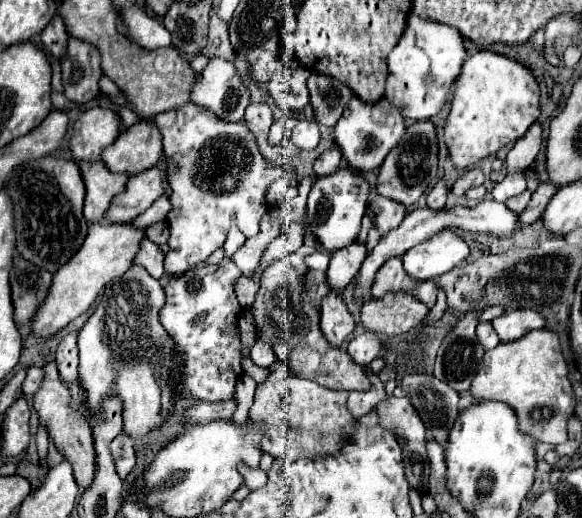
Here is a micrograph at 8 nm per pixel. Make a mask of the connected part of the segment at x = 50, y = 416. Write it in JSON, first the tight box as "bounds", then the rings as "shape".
{"bounds":[35,362,97,490],"shape":[[[51,362],[51,364],[45,364],[43,366],[45,370],[45,380],[43,380],[43,386],[40,387],[37,394],[35,394],[35,410],[39,412],[39,422],[47,428],[49,436],[53,438],[55,446],[63,452],[65,458],[69,458],[69,462],[73,464],[73,470],[75,470],[75,480],[79,484],[79,488],[87,490],[89,486],[93,486],[93,480],[95,480],[95,468],[97,468],[97,454],[95,454],[95,438],[93,438],[93,432],[89,430],[91,426],[83,420],[83,416],[69,408],[69,390],[63,386],[61,378],[59,378],[59,372],[57,372],[57,364]]]}

